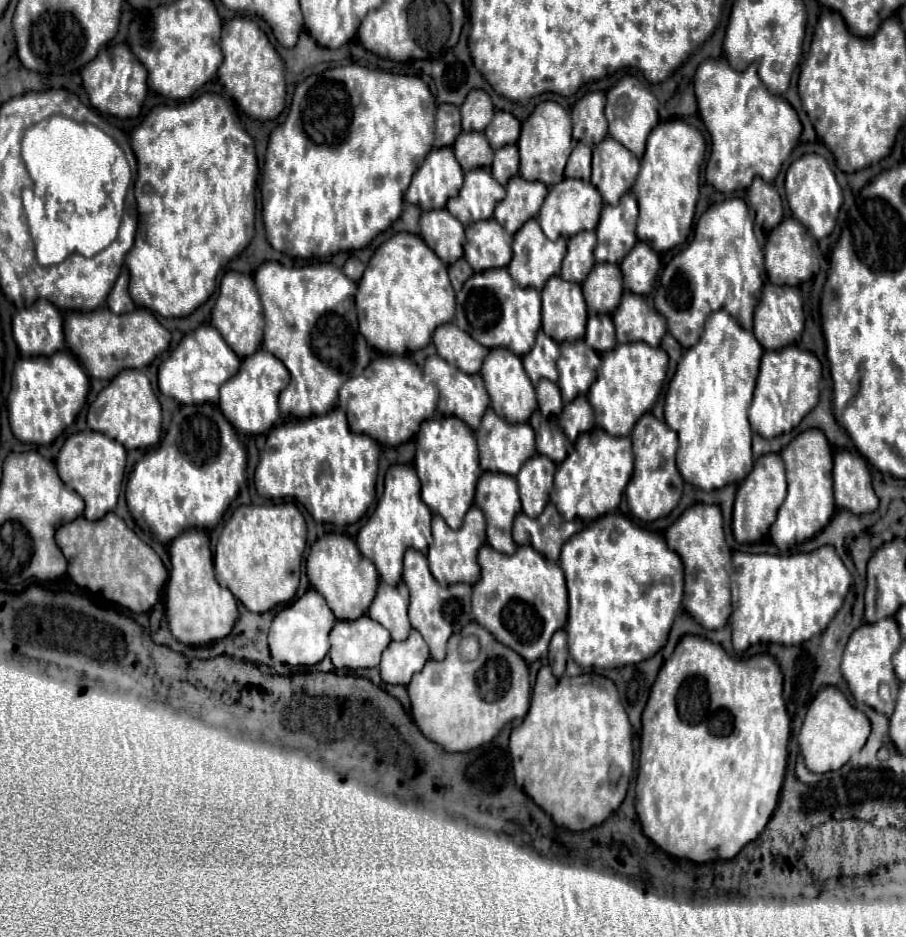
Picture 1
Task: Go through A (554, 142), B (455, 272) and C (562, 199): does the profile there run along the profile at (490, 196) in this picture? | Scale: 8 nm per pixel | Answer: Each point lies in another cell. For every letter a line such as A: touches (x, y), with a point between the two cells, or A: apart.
A: apart
B: apart
C: apart

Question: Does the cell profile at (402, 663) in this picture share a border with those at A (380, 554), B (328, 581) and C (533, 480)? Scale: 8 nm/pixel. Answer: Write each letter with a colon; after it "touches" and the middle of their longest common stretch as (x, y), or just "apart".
A: apart
B: apart
C: apart

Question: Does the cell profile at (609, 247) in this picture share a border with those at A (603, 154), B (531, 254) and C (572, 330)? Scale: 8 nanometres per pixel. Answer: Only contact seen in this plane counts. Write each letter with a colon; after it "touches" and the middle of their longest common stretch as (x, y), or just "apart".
A: touches (618, 201)
B: apart
C: apart

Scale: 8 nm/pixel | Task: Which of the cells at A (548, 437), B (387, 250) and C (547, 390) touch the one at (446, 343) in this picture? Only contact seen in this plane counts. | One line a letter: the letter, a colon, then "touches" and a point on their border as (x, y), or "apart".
A: apart
B: touches (439, 326)
C: apart

